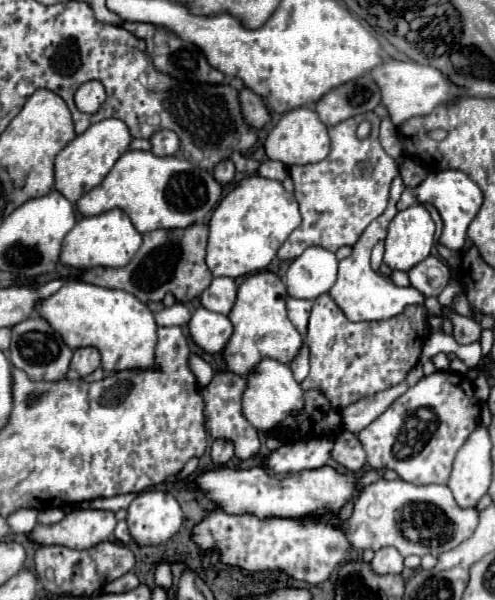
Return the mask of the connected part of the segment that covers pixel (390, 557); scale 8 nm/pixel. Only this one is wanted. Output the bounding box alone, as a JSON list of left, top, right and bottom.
[371,547,403,575]

